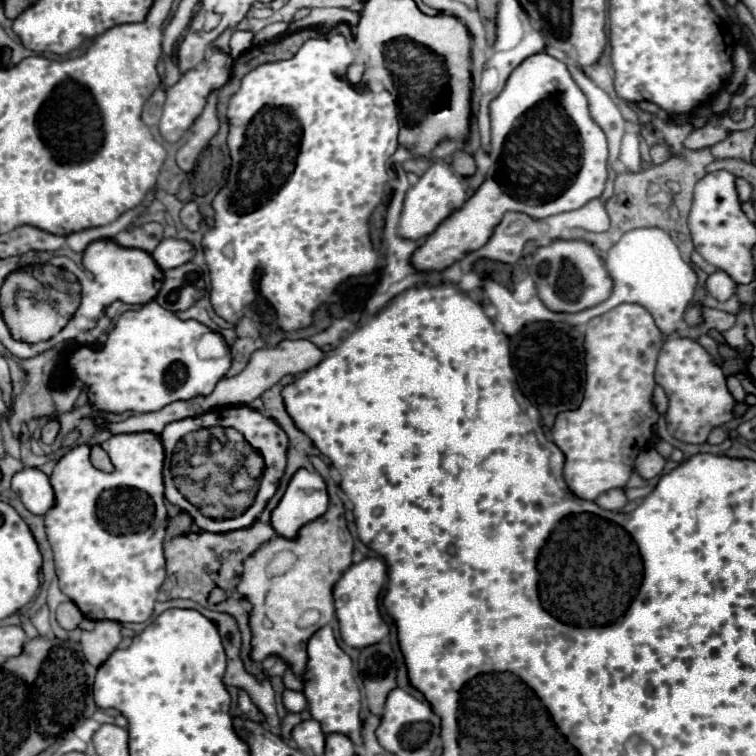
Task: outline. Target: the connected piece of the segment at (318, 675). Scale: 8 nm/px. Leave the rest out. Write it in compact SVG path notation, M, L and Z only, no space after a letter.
M327 624L325 628L319 628L309 644L307 644L307 670L305 670L305 696L309 702L309 712L311 716L321 724L323 732L341 732L349 736L355 744L361 742L361 694L359 688L351 676L351 658L339 648L331 626Z

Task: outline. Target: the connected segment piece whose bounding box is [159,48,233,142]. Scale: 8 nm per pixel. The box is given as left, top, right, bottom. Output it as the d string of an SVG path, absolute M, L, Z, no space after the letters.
M213 48L211 56L203 60L203 64L199 64L197 68L185 72L179 82L171 88L167 88L167 100L163 106L163 114L159 120L159 132L167 142L177 142L193 124L193 120L201 114L207 96L215 90L219 90L227 80L229 80L229 72L233 66L233 58L225 52L221 52L219 48Z

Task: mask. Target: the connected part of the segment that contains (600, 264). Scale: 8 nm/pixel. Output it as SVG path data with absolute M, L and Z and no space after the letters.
M557 240L549 246L539 246L533 254L529 274L537 284L541 302L555 312L583 312L607 300L613 290L605 260L585 240Z

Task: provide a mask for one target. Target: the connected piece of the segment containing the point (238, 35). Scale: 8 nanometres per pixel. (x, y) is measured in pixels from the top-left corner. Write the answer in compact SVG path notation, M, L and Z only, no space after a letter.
M235 30L230 39L230 55L236 58L241 56L243 52L247 52L251 48L253 36L255 34L251 30Z

